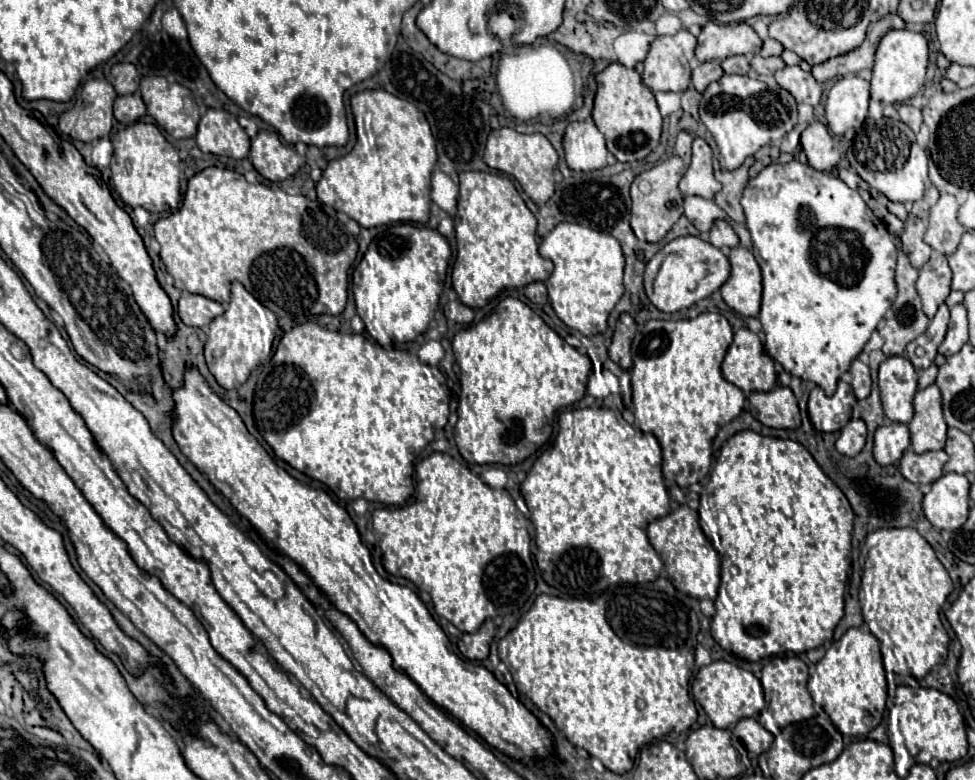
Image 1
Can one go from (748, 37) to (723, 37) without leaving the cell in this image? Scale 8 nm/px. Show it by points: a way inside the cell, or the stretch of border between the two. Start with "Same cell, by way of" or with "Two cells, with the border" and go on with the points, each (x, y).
Same cell, by way of (735, 39)

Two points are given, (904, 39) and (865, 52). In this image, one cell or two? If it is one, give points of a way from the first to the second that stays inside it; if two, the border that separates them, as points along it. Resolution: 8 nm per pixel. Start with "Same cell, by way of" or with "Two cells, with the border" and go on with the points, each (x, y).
Two cells, with the border (870, 71), (873, 69), (874, 55), (881, 38), (889, 30), (903, 29), (907, 26)

